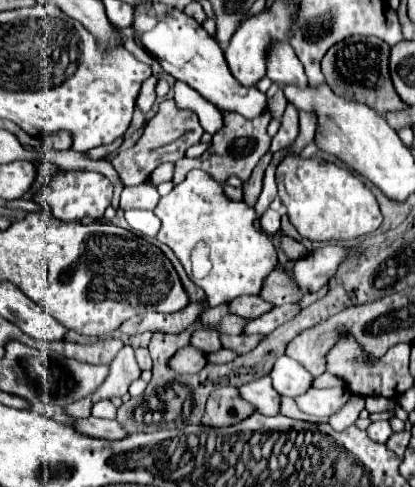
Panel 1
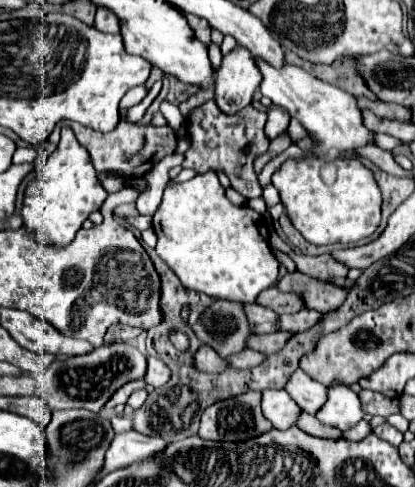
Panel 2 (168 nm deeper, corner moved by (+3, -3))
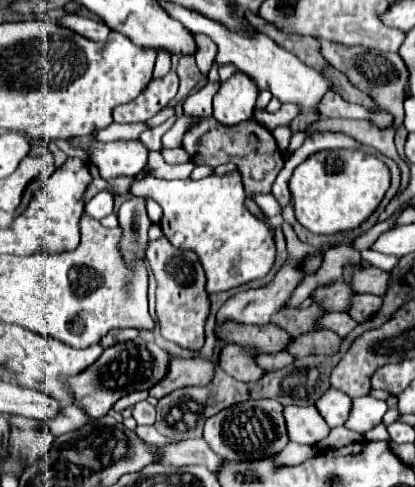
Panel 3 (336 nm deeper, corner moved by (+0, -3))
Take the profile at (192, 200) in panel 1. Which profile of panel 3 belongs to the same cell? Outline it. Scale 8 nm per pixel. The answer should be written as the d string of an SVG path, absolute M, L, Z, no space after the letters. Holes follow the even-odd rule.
M232 172L228 176L208 176L202 180L158 180L146 176L144 180L134 180L130 194L152 196L164 210L160 228L164 236L180 250L194 250L198 254L202 268L206 272L208 294L224 292L252 280L264 278L276 260L276 244L270 236L266 224L250 214L244 206L244 188L240 174Z

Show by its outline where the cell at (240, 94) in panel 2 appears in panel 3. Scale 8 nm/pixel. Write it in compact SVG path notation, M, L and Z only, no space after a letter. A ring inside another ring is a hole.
M234 72L214 96L214 118L226 126L252 118L258 92L258 86L246 74Z

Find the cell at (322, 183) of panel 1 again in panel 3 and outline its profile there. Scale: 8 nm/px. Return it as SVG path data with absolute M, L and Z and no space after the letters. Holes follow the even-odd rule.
M322 150L298 164L288 180L296 220L314 234L336 236L366 222L390 186L390 172L382 160L362 150Z

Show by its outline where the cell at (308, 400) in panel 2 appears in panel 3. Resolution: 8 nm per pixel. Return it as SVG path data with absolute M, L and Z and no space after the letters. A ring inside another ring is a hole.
M330 388L326 390L326 394L322 394L322 398L318 398L316 408L322 414L322 418L328 422L330 428L342 426L350 412L350 396L342 394L336 388Z

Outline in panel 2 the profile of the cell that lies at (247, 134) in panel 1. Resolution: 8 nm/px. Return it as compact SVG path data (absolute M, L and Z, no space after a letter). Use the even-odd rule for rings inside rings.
M209 100L203 106L197 106L187 116L187 132L191 138L191 146L185 152L183 168L193 168L199 174L209 172L209 170L213 170L213 172L225 170L225 174L231 180L231 186L239 194L243 194L247 200L259 198L263 188L253 170L253 162L257 156L265 154L269 148L269 138L263 132L265 120L267 120L267 116L259 114L259 110L255 110L251 104L233 116L223 114L215 106L215 100Z

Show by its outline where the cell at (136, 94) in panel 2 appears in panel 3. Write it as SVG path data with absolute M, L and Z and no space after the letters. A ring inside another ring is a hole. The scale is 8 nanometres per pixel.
M158 50L158 58L156 58L156 66L154 66L154 78L162 78L168 72L170 72L170 54L164 50Z

